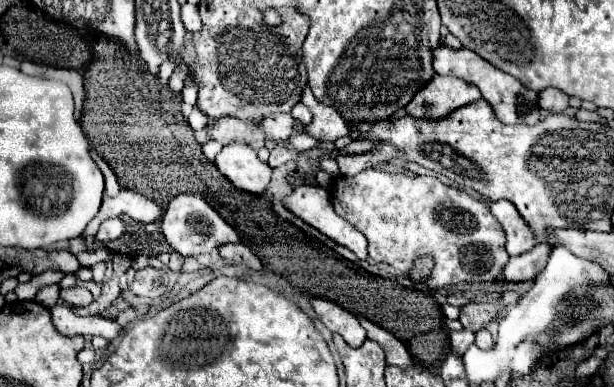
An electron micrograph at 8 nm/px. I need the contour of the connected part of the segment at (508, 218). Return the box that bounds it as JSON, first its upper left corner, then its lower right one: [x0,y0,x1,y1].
[489,201,535,257]

